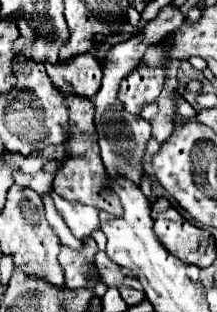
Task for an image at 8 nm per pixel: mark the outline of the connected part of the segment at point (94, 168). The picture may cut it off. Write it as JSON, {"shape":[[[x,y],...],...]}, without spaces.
{"shape":[[[67,96],[65,104],[69,108],[69,138],[67,138],[67,144],[71,146],[73,156],[59,166],[55,182],[53,182],[53,190],[69,202],[95,206],[95,208],[105,210],[105,212],[119,218],[121,216],[121,202],[109,190],[109,186],[105,186],[107,174],[105,174],[105,166],[99,158],[97,130],[95,130],[95,122],[93,122],[93,114],[95,114],[93,102],[89,98],[81,98],[81,96]]]}

